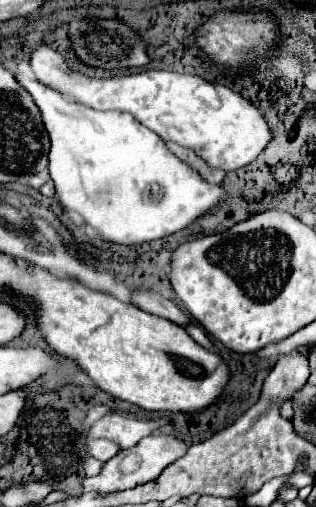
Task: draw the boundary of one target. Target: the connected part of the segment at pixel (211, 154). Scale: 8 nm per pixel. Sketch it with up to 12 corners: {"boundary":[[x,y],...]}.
{"boundary":[[34,49],[48,87],[128,111],[212,169],[234,171],[272,137],[252,103],[198,75],[146,69],[90,79]]}

